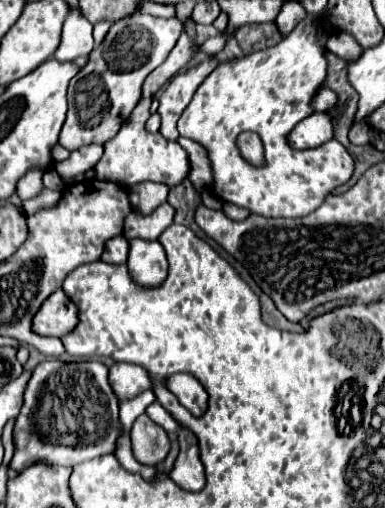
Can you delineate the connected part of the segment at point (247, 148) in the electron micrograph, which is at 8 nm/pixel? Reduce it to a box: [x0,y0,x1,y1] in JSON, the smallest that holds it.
[237,132,263,166]

